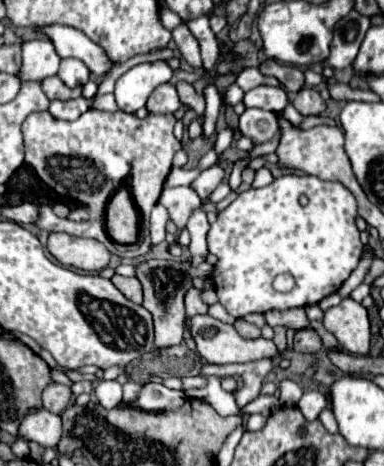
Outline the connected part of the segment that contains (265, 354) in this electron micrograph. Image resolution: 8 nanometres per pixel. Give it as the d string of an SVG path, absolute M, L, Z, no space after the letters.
M197 314L191 318L191 338L195 340L197 354L209 364L233 364L233 362L239 364L239 362L253 362L253 360L277 356L277 346L273 344L273 340L265 340L265 338L245 340L237 334L233 326L219 322L209 314Z

